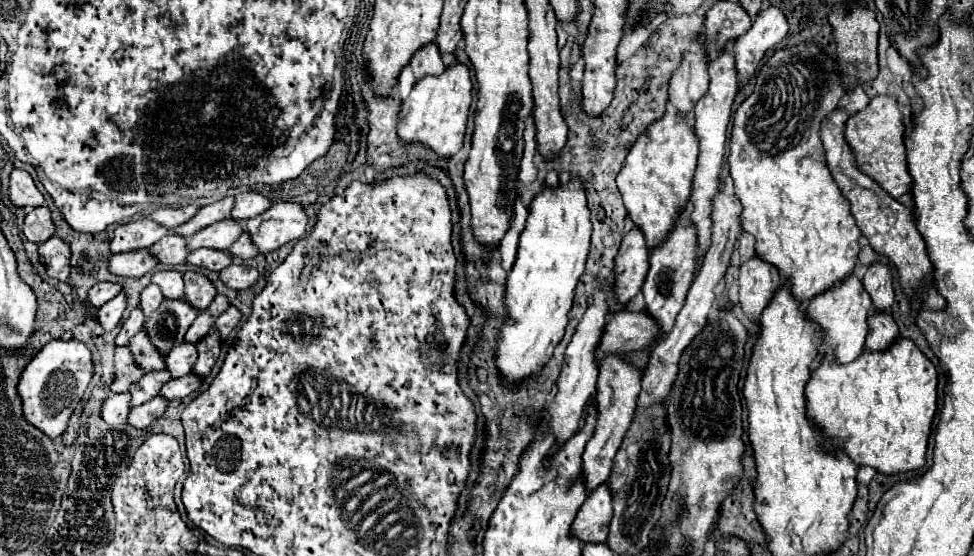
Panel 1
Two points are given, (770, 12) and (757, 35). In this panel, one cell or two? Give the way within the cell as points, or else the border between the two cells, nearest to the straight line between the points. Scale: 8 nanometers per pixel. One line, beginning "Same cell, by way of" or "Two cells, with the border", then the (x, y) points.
Same cell, by way of (762, 23)

